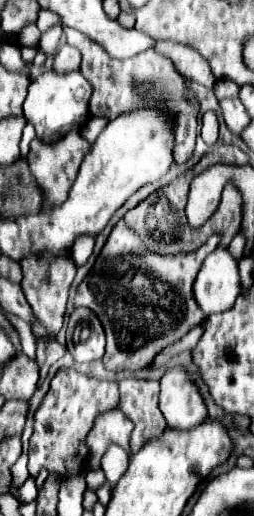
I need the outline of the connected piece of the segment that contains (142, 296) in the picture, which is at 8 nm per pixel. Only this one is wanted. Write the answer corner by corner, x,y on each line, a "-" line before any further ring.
123,220
111,230
95,268
79,284
79,294
75,298
75,304
91,308
103,322
107,334
103,366
107,370
135,372
145,368
157,352
179,340
205,318
193,302
191,284
203,260
217,244
219,236
211,236
193,252
159,256
153,252
139,252
139,240

